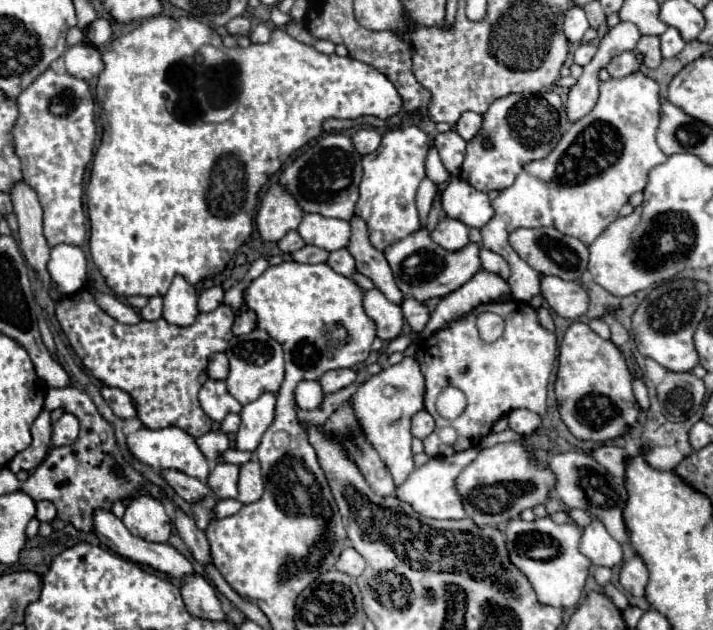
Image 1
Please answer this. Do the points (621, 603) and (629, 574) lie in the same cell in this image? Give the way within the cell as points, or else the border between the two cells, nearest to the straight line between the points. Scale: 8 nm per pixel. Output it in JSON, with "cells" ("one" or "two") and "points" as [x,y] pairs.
{"cells":"two","points":[[617,585],[618,587],[622,588],[623,592],[625,592],[625,594],[628,595],[628,597],[630,597]]}

